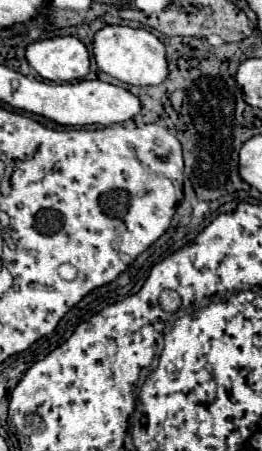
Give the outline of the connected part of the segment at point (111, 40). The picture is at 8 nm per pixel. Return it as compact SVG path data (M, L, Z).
M105 26L93 38L93 56L97 66L127 84L135 86L157 86L167 78L167 60L165 46L159 42L155 34L145 28L129 28L129 26Z

